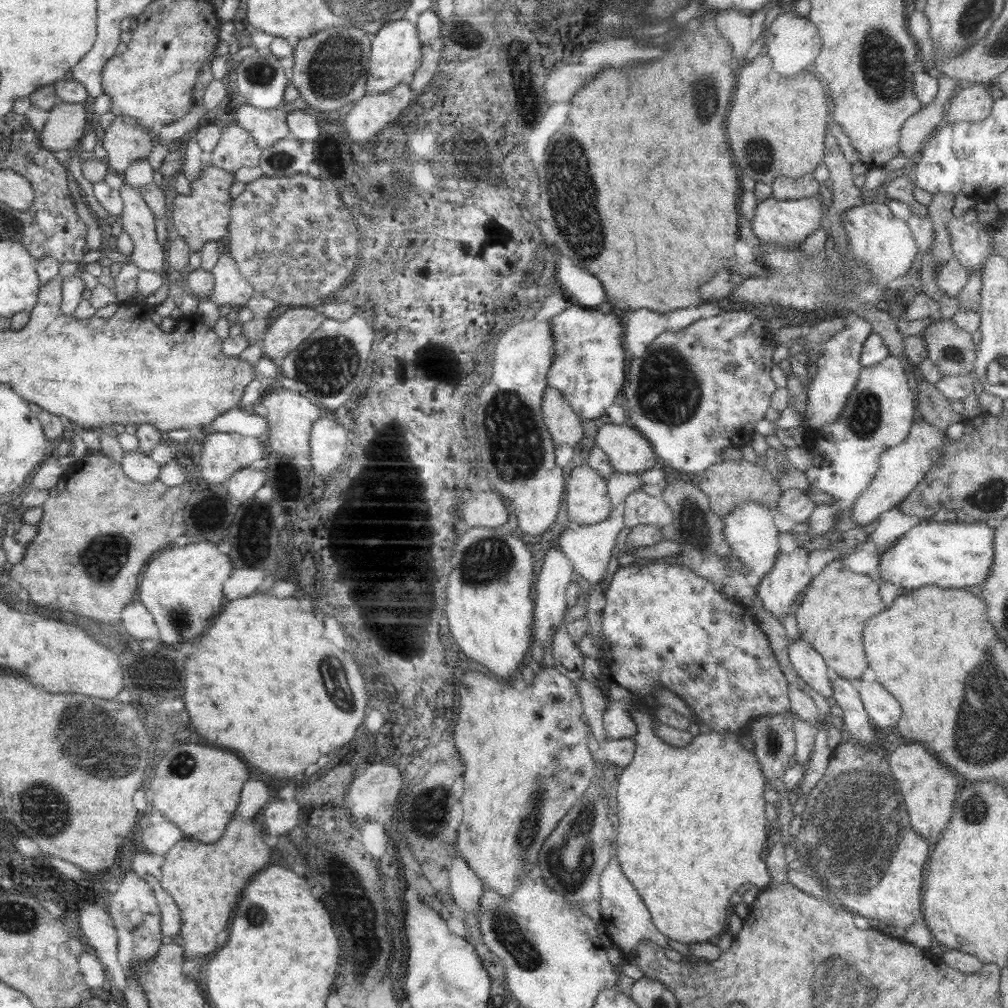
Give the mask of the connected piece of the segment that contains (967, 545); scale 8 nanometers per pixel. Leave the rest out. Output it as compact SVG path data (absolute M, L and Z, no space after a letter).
M930 522L914 524L897 543L881 553L880 576L904 590L926 585L966 589L980 586L988 578L994 558L994 531L986 522Z

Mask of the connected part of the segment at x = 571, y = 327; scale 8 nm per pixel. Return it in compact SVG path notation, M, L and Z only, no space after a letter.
M570 304L548 320L554 339L554 359L546 382L562 393L581 419L604 415L604 410L616 403L616 396L622 394L622 386L627 382L622 324L614 314L602 314L602 310Z

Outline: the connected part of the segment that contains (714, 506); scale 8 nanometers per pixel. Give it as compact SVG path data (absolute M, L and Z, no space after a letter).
M725 459L718 464L708 467L702 482L697 486L701 492L708 495L711 509L720 517L724 518L730 511L733 511L739 504L754 501L774 510L781 497L781 489L770 473L761 464L753 463L745 459Z

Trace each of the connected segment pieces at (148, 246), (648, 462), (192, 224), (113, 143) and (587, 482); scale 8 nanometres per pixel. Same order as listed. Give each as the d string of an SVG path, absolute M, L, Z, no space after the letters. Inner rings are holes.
M126 182L119 189L124 212L122 230L126 231L133 242L133 251L129 255L130 262L140 270L164 272L164 251L157 240L155 231L156 218L142 199L138 188Z
M629 423L604 424L597 432L594 445L606 453L618 472L640 474L657 466L652 445Z
M210 165L201 171L198 179L191 183L191 194L175 194L173 200L172 222L178 234L190 247L191 251L201 251L207 242L224 244L228 238L228 224L231 222L230 208L232 198L230 187L234 184L234 173Z
M115 116L112 123L105 129L103 148L107 152L106 161L107 164L110 164L110 168L116 170L120 175L131 164L142 158L147 158L153 149L153 145L153 136L149 130L132 116Z
M587 464L571 470L565 492L566 510L572 524L598 524L611 513L613 500L607 482Z

